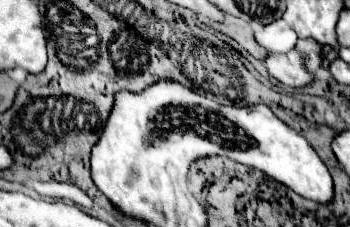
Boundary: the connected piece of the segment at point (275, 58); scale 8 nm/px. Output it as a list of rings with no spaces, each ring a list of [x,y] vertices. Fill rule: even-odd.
[[[295,50],[289,54],[267,54],[265,64],[273,78],[291,88],[305,88],[315,80],[315,76],[305,70],[305,64]]]

